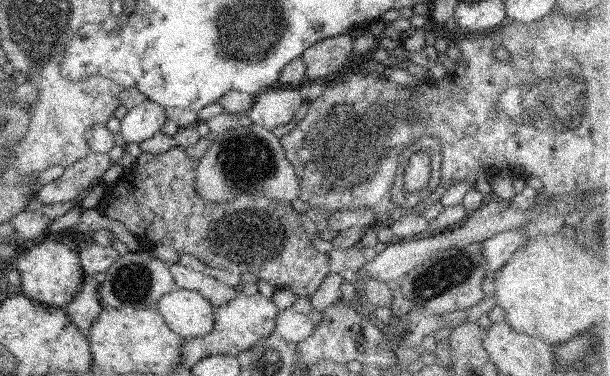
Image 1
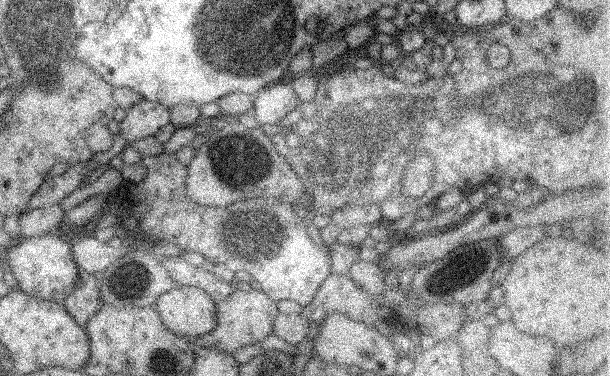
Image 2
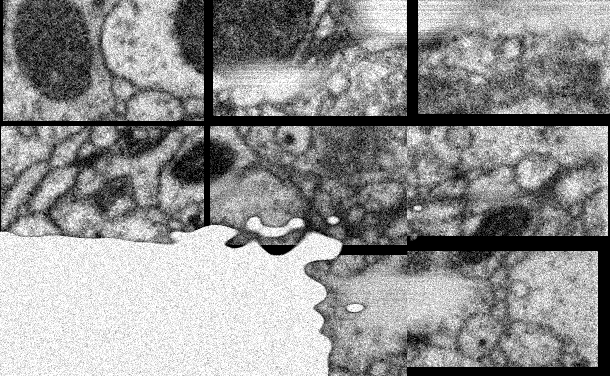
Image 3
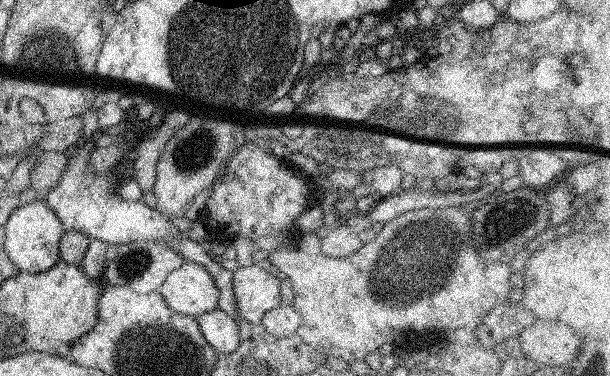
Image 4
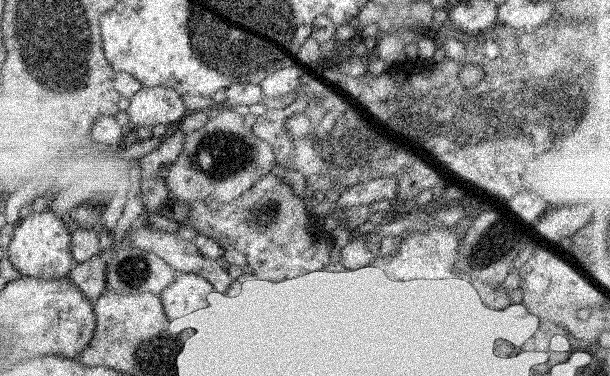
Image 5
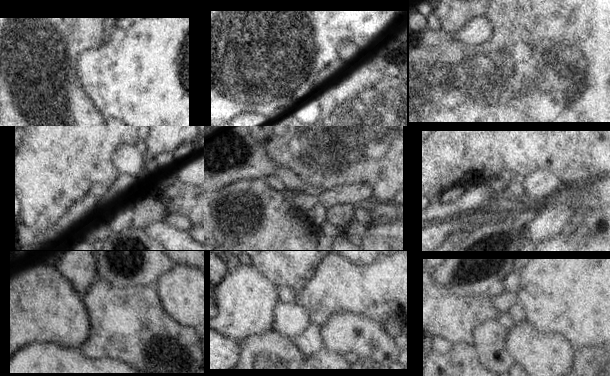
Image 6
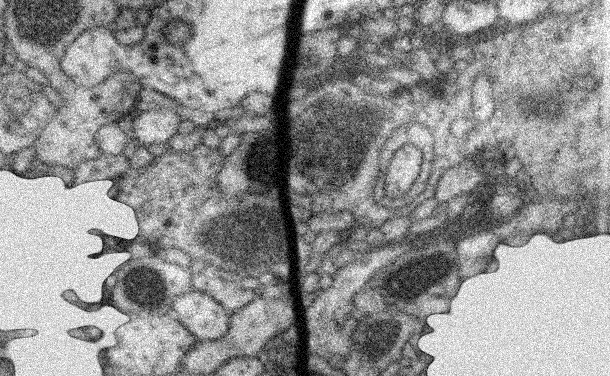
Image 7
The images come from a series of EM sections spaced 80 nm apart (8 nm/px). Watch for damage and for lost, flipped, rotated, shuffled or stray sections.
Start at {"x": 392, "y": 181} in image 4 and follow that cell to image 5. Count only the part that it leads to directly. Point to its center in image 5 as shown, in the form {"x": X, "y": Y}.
{"x": 364, "y": 194}

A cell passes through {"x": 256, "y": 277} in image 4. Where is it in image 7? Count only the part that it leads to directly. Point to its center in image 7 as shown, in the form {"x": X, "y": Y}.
{"x": 250, "y": 329}

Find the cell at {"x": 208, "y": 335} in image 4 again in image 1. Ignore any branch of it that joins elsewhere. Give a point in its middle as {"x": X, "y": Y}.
{"x": 220, "y": 371}

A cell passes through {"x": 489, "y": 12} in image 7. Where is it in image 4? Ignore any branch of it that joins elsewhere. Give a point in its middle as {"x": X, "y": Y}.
{"x": 479, "y": 14}

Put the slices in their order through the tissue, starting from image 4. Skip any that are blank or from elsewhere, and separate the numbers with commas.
4, 3, 5, 6, 2, 1, 7

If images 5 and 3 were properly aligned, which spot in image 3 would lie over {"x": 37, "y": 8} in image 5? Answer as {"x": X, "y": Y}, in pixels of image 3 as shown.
{"x": 33, "y": 13}

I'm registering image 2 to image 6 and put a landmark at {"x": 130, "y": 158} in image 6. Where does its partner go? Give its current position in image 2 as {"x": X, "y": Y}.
{"x": 103, "y": 139}

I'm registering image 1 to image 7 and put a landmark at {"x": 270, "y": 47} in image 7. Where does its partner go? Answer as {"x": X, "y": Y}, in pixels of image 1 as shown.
{"x": 247, "y": 46}

